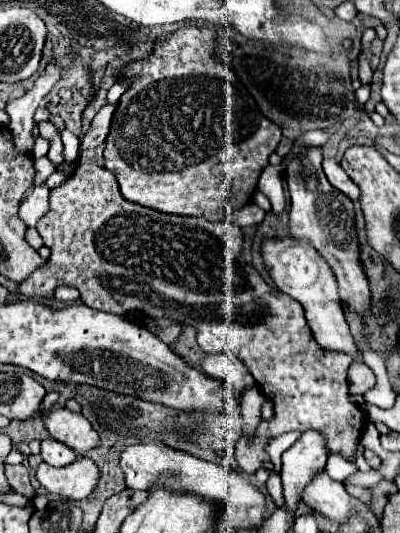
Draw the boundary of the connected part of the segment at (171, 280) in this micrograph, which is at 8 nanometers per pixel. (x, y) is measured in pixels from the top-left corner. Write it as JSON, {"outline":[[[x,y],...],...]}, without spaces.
{"outline":[[[81,163],[65,185],[51,189],[49,213],[35,229],[51,249],[51,257],[39,271],[33,271],[25,283],[19,283],[19,291],[29,299],[53,299],[57,287],[71,285],[81,293],[83,303],[93,309],[115,315],[125,315],[135,309],[151,319],[169,319],[177,325],[191,325],[197,331],[197,345],[201,351],[229,353],[245,363],[265,397],[273,401],[275,415],[269,421],[261,419],[255,435],[251,439],[243,435],[235,445],[235,461],[241,473],[253,475],[265,463],[271,463],[265,447],[273,437],[287,431],[305,433],[313,429],[325,439],[329,453],[339,453],[351,463],[355,461],[355,449],[367,417],[359,405],[349,401],[347,371],[353,359],[317,347],[303,317],[301,303],[271,289],[257,269],[243,259],[243,229],[239,225],[229,219],[209,221],[205,217],[169,215],[131,203],[121,197],[113,173],[99,165]]]}

